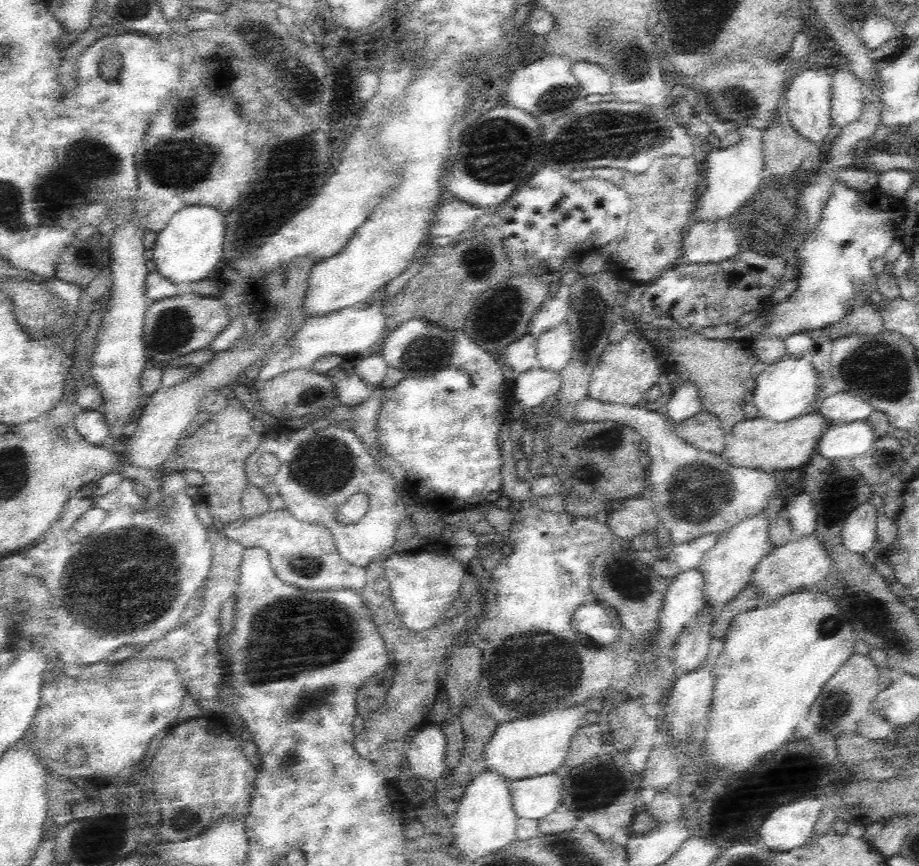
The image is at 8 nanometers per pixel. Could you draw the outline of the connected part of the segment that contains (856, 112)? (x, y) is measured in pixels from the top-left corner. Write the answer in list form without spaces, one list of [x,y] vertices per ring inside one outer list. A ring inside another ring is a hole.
[[[848,64],[831,72],[831,107],[833,124],[842,128],[849,122],[858,120],[867,92],[860,79],[854,75]]]

